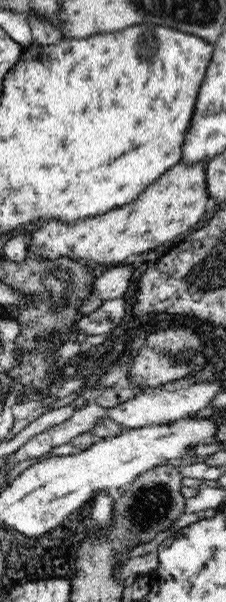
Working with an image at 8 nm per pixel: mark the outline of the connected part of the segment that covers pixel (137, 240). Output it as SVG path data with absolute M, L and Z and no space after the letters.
M178 163L165 171L128 205L73 224L60 221L44 223L36 231L30 232L28 257L42 260L68 258L81 263L120 263L128 255L140 255L160 245L164 247L172 239L180 239L180 235L194 227L206 213L206 205L210 201L204 169L204 163Z

